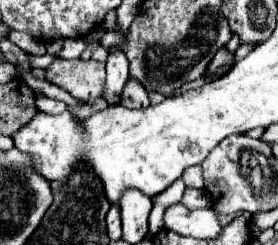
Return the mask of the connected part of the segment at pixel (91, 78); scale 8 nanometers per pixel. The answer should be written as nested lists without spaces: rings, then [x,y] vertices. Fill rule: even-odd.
[[[55,58],[53,64],[49,64],[45,68],[45,78],[47,82],[63,88],[65,92],[69,92],[73,98],[77,100],[89,100],[89,98],[99,98],[105,86],[105,64],[103,62],[95,62],[95,60],[63,60],[63,58]]]

